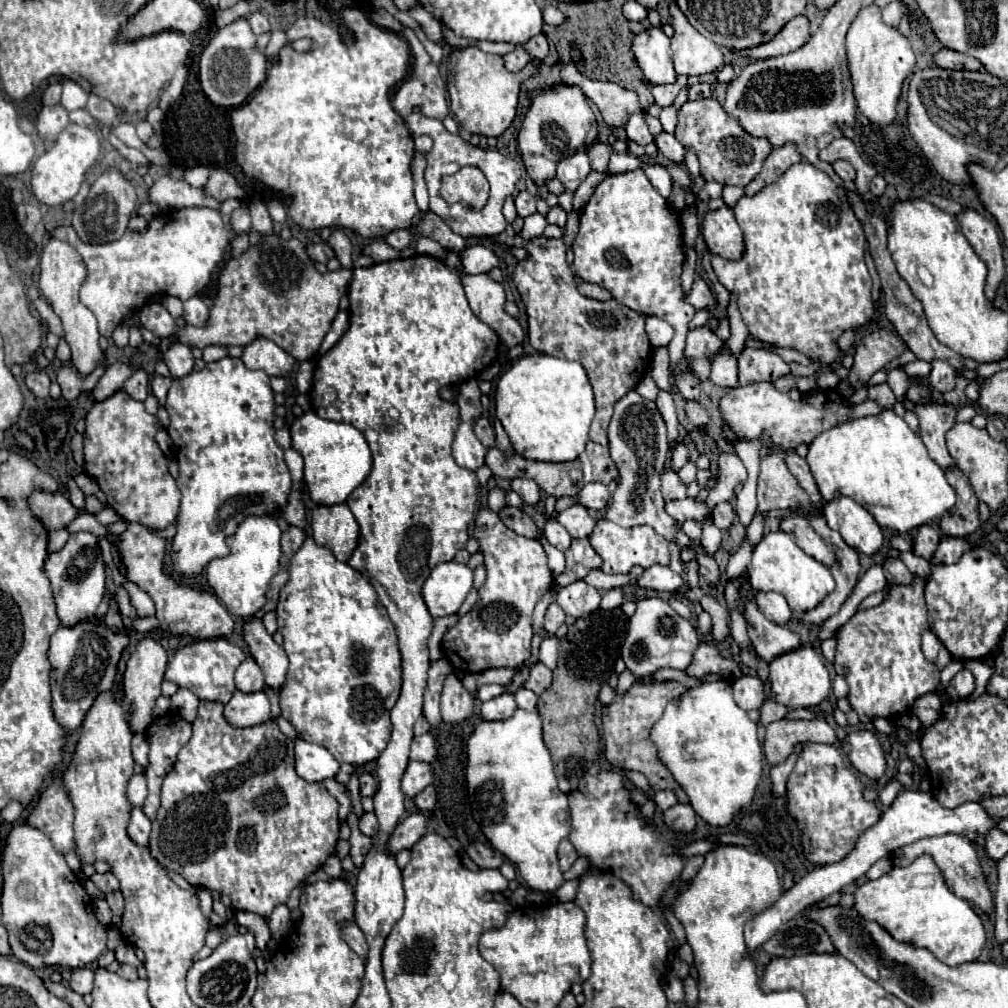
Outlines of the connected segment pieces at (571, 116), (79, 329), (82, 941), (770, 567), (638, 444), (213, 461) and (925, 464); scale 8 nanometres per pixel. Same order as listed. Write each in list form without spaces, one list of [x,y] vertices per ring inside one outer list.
[[[555,85],[545,95],[537,95],[525,115],[523,127],[517,135],[519,153],[529,177],[535,185],[545,185],[555,179],[555,167],[561,159],[571,157],[577,151],[587,149],[597,139],[597,119],[589,105],[589,99],[577,87]]]
[[[51,237],[49,243],[43,249],[41,255],[41,277],[39,277],[39,289],[53,307],[53,311],[59,315],[65,331],[65,341],[69,343],[73,351],[73,365],[81,375],[89,375],[97,363],[103,357],[103,351],[99,347],[99,329],[97,329],[97,317],[93,311],[89,311],[81,301],[79,301],[79,289],[85,283],[87,277],[87,265],[83,257],[77,253],[77,249],[61,239]]]
[[[29,825],[13,827],[5,843],[1,871],[1,921],[9,931],[11,951],[19,961],[35,969],[47,965],[79,969],[101,957],[107,949],[109,927],[95,917],[83,885],[43,831]]]
[[[785,531],[767,533],[759,541],[759,545],[753,551],[753,561],[749,567],[749,585],[755,591],[781,593],[795,613],[807,613],[815,609],[835,589],[831,571],[823,563],[803,553]]]
[[[635,389],[629,391],[615,405],[615,413],[609,423],[609,449],[611,449],[611,459],[619,467],[621,481],[613,493],[607,519],[611,519],[621,527],[649,525],[667,541],[675,541],[681,549],[691,547],[693,545],[691,537],[677,527],[677,521],[673,517],[665,513],[663,497],[659,491],[659,477],[665,465],[665,457],[669,453],[665,421],[657,405],[653,401],[643,399]]]
[[[239,357],[219,359],[205,365],[199,373],[175,379],[169,389],[165,409],[169,413],[167,433],[173,441],[175,459],[179,463],[177,487],[181,491],[171,559],[181,575],[193,577],[199,575],[211,559],[229,555],[225,539],[231,537],[247,517],[283,515],[293,489],[293,479],[283,459],[285,449],[275,441],[275,393],[265,371],[247,369]]]
[[[883,409],[883,413],[873,417],[845,421],[817,435],[809,445],[809,453],[805,459],[825,501],[833,499],[835,491],[851,497],[855,503],[865,507],[883,529],[889,531],[907,533],[911,529],[931,523],[933,519],[939,519],[955,505],[955,489],[949,485],[945,471],[929,457],[921,435],[911,431],[903,417],[899,417],[891,409]]]

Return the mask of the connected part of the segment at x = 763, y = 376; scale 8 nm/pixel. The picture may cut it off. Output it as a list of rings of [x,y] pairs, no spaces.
[[[743,349],[739,357],[739,385],[775,381],[789,373],[789,365],[773,351],[765,349]]]

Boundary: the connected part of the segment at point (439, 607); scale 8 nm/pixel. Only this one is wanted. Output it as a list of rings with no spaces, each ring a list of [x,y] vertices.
[[[457,561],[439,563],[423,583],[423,599],[431,617],[457,613],[473,589],[473,571]]]

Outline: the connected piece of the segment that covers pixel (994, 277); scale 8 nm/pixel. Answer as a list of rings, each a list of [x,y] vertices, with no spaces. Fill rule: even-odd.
[[[963,211],[955,215],[957,223],[961,223],[961,231],[979,255],[981,261],[985,261],[989,273],[987,273],[987,285],[985,285],[985,295],[987,301],[993,303],[997,297],[997,289],[1005,279],[1005,265],[1003,265],[1003,253],[1001,253],[1001,243],[997,235],[997,227],[981,217],[977,211]]]

